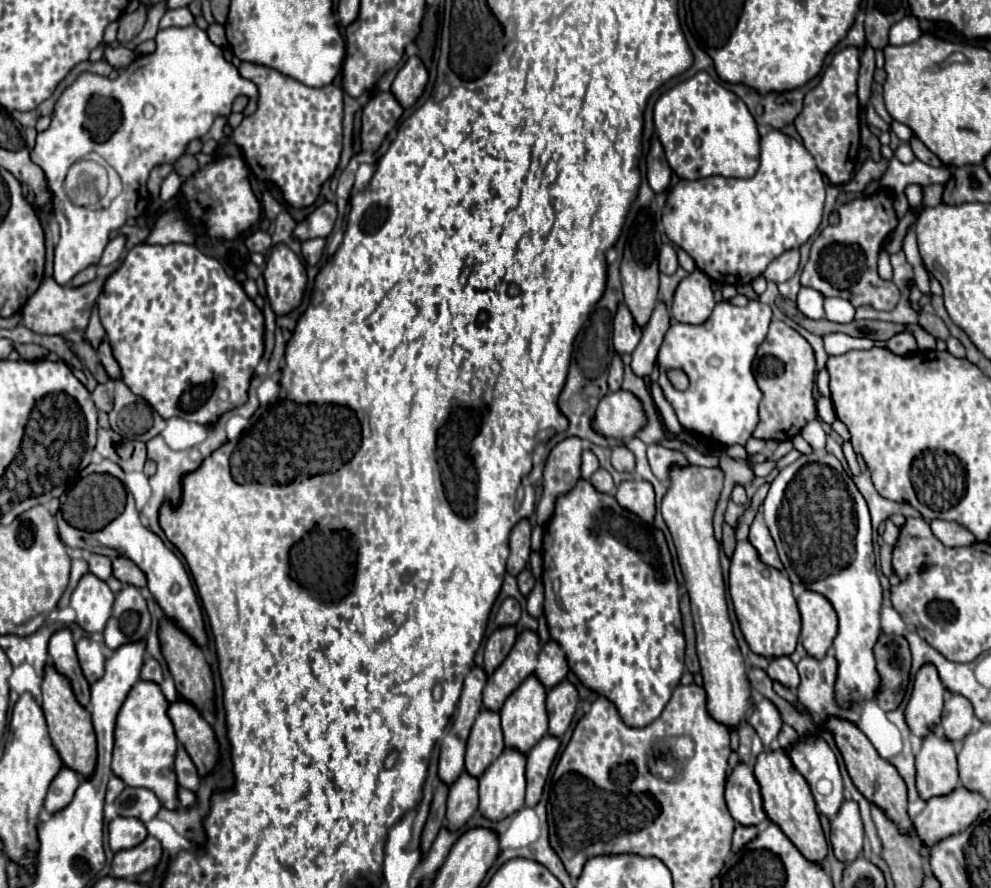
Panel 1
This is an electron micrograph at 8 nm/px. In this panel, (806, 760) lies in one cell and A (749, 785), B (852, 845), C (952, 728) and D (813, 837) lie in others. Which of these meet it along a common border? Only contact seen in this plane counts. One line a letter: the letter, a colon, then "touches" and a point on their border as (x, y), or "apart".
A: apart
B: touches (839, 808)
C: apart
D: touches (803, 778)

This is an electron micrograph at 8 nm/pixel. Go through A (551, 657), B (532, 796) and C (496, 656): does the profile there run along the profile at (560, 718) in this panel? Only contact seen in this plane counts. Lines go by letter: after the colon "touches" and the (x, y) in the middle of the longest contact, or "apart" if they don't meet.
A: touches (556, 684)
B: touches (553, 735)
C: apart

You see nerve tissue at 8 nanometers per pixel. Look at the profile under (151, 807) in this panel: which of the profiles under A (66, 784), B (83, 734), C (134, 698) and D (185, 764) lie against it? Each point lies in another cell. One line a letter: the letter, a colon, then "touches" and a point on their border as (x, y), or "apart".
A: apart
B: apart
C: touches (149, 790)
D: apart

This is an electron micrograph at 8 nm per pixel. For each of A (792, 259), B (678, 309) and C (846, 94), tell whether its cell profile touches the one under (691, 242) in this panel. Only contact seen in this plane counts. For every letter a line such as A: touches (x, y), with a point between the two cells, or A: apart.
A: touches (778, 256)
B: touches (705, 274)
C: touches (814, 161)

